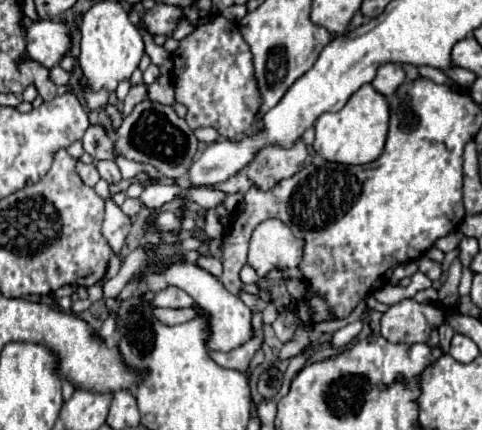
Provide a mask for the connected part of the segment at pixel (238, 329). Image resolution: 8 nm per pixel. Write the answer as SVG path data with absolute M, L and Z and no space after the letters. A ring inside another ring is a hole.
M154 254L152 258L148 258L146 266L138 272L140 274L140 284L144 284L144 292L142 298L146 302L150 302L150 298L154 298L154 294L158 290L164 290L168 286L176 286L180 290L184 290L188 296L192 296L194 306L192 308L154 308L154 316L168 326L174 324L182 324L188 320L194 320L200 316L200 312L206 312L208 318L208 340L206 346L208 350L220 350L220 352L230 352L242 344L246 344L252 338L252 310L240 300L240 296L230 294L222 282L212 276L210 272L206 272L204 268L200 268L194 262L172 262L172 264L164 264L162 256Z

